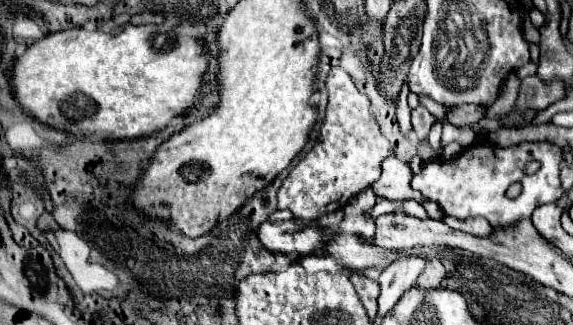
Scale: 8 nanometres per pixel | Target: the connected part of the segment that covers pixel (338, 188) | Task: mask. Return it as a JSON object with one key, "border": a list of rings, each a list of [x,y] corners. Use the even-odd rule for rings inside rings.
{"border":[[[333,68],[325,86],[331,94],[331,104],[321,126],[319,144],[297,162],[277,192],[279,210],[289,208],[293,216],[307,220],[321,218],[327,214],[329,204],[343,206],[357,192],[373,186],[381,176],[381,162],[391,154],[391,146],[371,112],[369,98],[355,88],[353,80],[341,68]]]}

